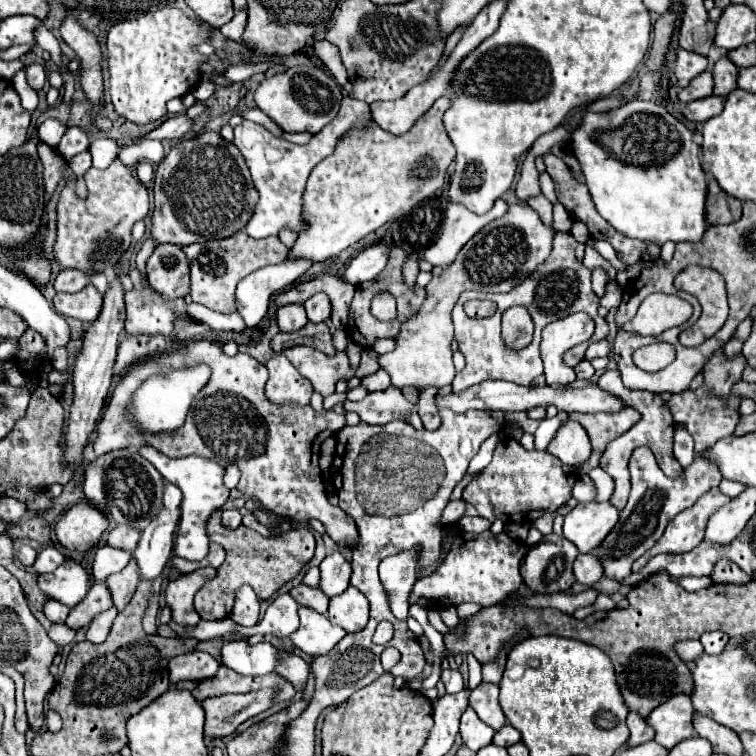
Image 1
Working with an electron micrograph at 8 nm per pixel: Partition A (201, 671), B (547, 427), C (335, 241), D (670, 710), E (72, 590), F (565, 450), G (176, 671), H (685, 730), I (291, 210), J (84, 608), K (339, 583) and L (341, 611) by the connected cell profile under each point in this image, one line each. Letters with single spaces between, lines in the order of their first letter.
A G
B
C
D H
E
F
I
J
K
L

